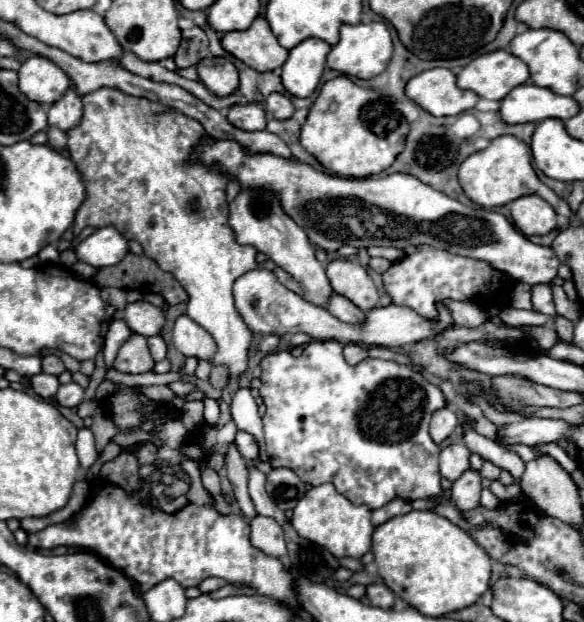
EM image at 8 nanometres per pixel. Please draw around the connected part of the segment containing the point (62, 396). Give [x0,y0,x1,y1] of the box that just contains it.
[56,383,84,407]

